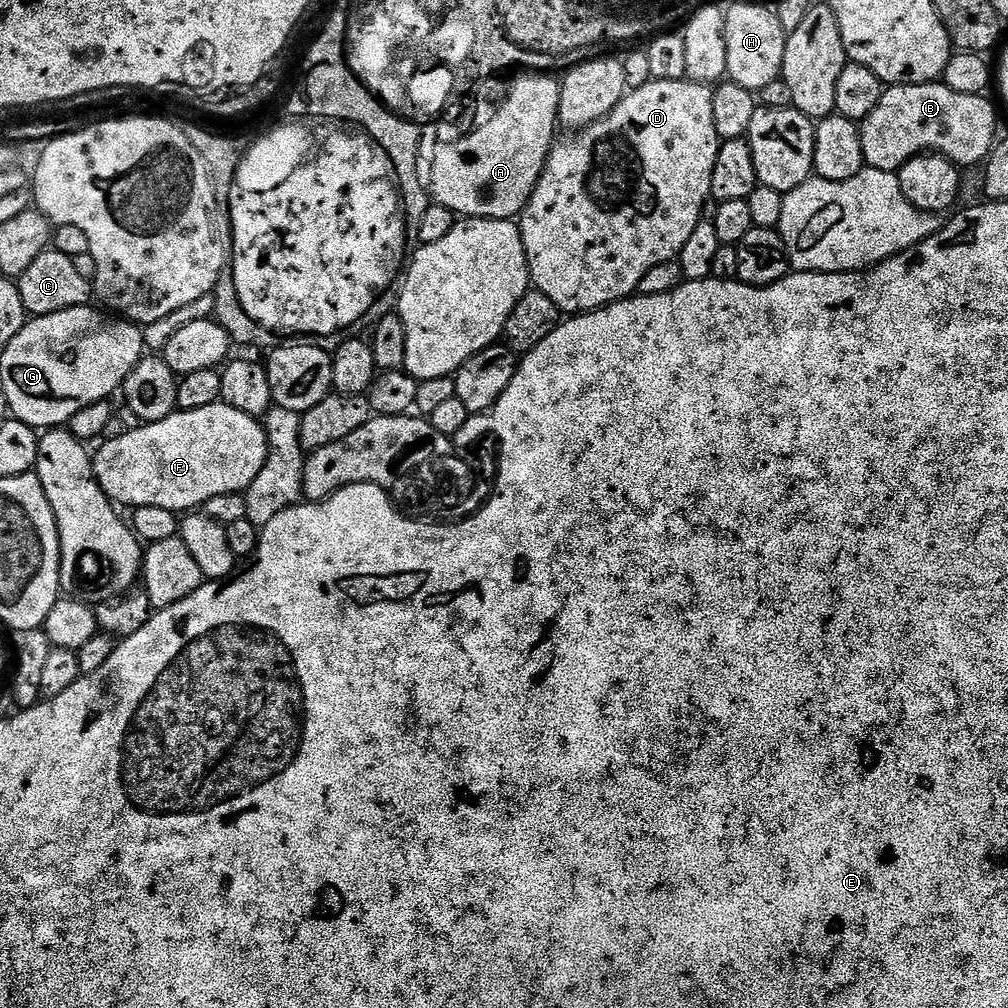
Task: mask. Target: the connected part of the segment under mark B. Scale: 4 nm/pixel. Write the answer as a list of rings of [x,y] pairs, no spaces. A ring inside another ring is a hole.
[[[942,82],[885,87],[880,100],[863,117],[858,128],[865,165],[883,172],[896,172],[906,161],[921,154],[946,156],[957,166],[987,161],[998,140],[996,108],[988,98],[984,94],[971,96],[950,90]]]

